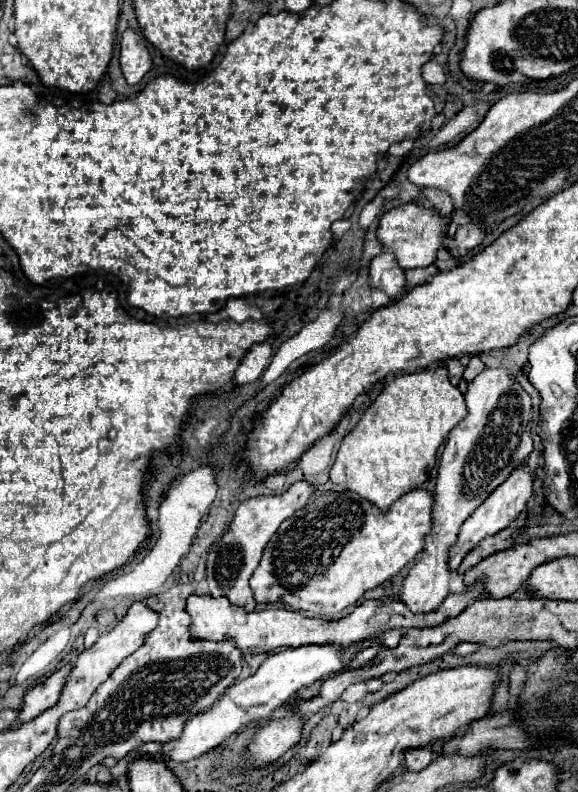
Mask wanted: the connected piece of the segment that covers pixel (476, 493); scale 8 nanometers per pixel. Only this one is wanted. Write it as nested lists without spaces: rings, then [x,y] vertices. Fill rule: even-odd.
[[[484,369],[468,385],[466,411],[466,417],[450,431],[440,457],[432,507],[432,531],[424,541],[424,553],[408,571],[408,577],[404,577],[398,595],[412,613],[436,611],[450,595],[448,549],[456,543],[460,525],[498,485],[508,479],[516,467],[526,463],[526,457],[532,451],[530,403],[526,403],[526,391],[508,375],[506,369]]]

